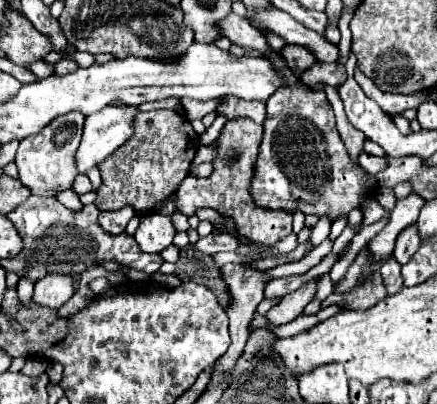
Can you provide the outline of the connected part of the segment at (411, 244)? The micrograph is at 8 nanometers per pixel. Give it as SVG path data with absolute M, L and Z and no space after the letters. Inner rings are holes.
M416 226L406 228L406 230L398 236L396 248L394 248L394 258L400 262L400 266L404 266L404 264L412 258L412 254L418 250L418 246L420 246L420 236L418 236Z

